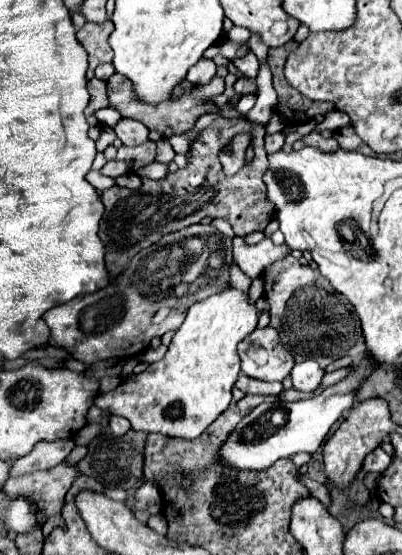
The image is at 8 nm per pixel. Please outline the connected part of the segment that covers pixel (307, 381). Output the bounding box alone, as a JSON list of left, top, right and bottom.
[291,358,323,392]

